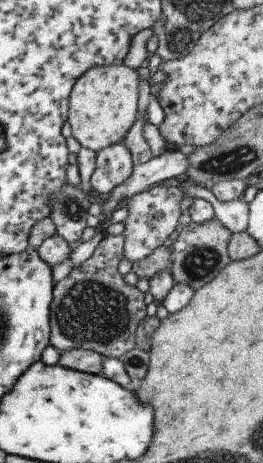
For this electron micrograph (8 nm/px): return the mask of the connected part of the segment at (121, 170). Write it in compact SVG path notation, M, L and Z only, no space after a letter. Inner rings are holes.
M126 143L113 144L97 153L91 187L100 194L110 194L131 177L134 169L133 156Z

